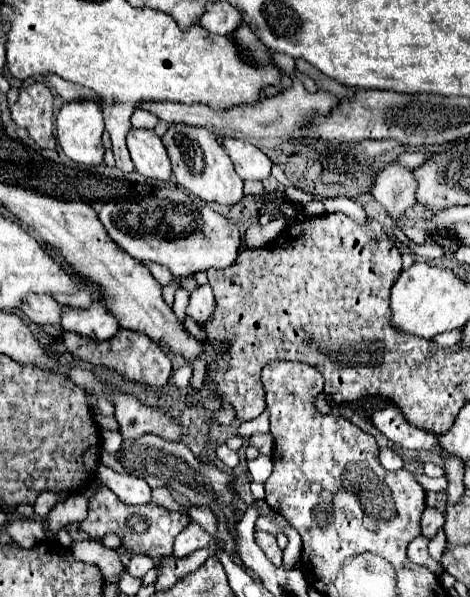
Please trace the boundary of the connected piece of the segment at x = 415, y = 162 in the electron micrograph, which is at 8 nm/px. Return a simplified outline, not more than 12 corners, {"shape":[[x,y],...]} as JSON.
{"shape":[[402,153],[394,163],[414,169],[428,157],[422,153]]}

